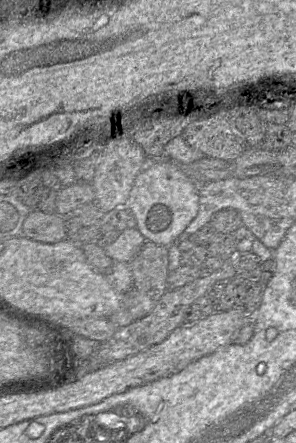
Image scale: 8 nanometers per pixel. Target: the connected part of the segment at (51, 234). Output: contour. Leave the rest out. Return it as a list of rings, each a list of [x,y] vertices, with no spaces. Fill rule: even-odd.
[[[32,210],[23,223],[23,235],[43,243],[57,243],[67,238],[65,220],[56,213]]]

